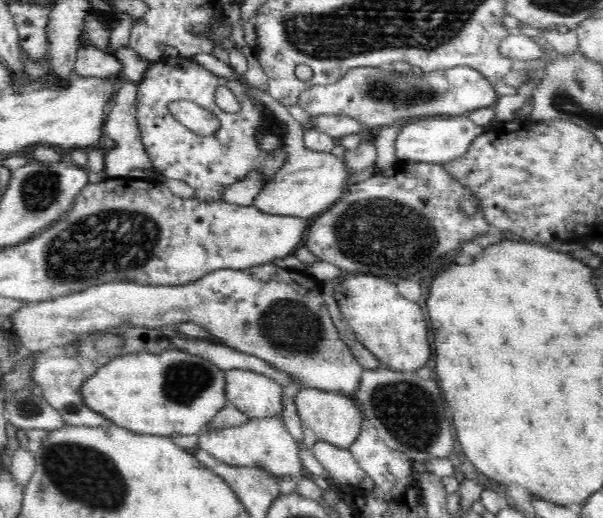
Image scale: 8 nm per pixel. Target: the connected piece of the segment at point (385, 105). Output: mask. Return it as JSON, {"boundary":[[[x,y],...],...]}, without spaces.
{"boundary":[[[389,66],[371,69],[354,69],[337,83],[316,85],[298,95],[298,105],[311,116],[344,115],[362,121],[372,131],[399,122],[405,124],[421,117],[457,117],[468,112],[490,108],[498,102],[494,84],[478,70],[469,66],[454,69],[422,72],[415,76],[411,71],[397,74]]]}

